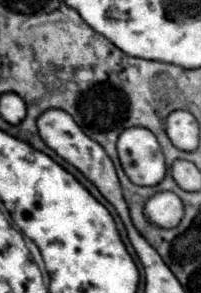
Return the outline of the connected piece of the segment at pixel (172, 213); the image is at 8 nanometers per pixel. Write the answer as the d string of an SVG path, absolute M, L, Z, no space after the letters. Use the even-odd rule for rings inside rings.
M157 192L145 204L145 216L161 228L177 228L183 220L183 202L173 192Z

